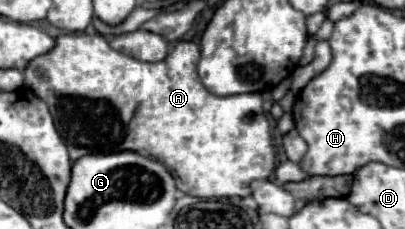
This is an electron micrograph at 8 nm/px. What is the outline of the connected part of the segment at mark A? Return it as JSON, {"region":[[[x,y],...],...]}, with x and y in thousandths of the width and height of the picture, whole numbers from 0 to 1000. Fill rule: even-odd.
{"region":[[[158,148],[158,157],[138,166],[138,201],[119,236],[84,253],[69,279],[69,297],[59,314],[59,376],[74,384],[94,428],[104,428],[119,454],[123,498],[128,498],[133,541],[138,541],[138,568],[158,603],[178,707],[188,707],[198,681],[212,681],[212,672],[267,672],[267,664],[331,655],[360,690],[380,690],[380,699],[400,707],[430,760],[435,821],[464,856],[484,856],[484,865],[504,865],[504,873],[509,865],[573,865],[573,856],[607,865],[607,856],[617,856],[617,795],[622,786],[672,777],[672,760],[681,742],[681,664],[672,638],[667,541],[662,541],[662,515],[657,515],[652,472],[647,472],[652,437],[642,410],[583,410],[583,419],[558,419],[558,428],[519,410],[489,341],[489,314],[484,314],[489,253],[494,253],[494,210],[479,183],[440,183],[435,210],[425,218],[425,236],[415,236],[405,262],[365,279],[365,271],[346,271],[316,236],[277,218],[252,148],[232,148],[232,157],[227,148]]]}

